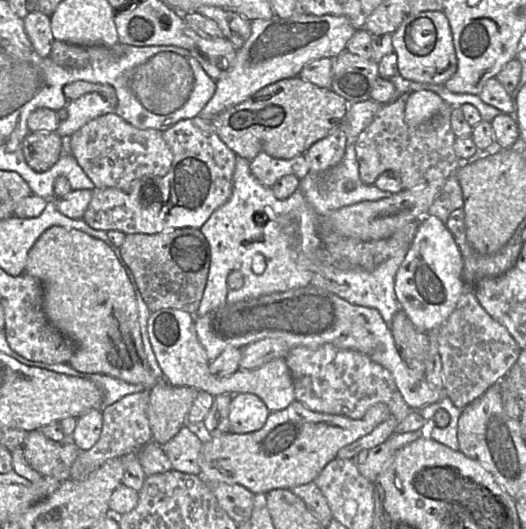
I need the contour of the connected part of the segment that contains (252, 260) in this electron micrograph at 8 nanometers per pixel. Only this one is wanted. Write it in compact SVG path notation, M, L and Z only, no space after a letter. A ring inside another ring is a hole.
M236 158L233 173L233 190L230 198L211 214L199 230L209 244L211 265L206 287L194 316L203 316L226 303L237 303L303 287L320 288L350 303L374 308L379 311L387 324L391 323L395 313L401 309L394 291L395 276L409 248L401 248L373 271L365 271L359 268L339 268L324 262L322 239L319 236L319 216L306 200L301 190L297 189L284 200L277 199L271 187L262 185L254 177L250 170L250 161L245 158ZM233 270L240 271L244 278L244 284L238 290L229 290L227 287L227 277Z

